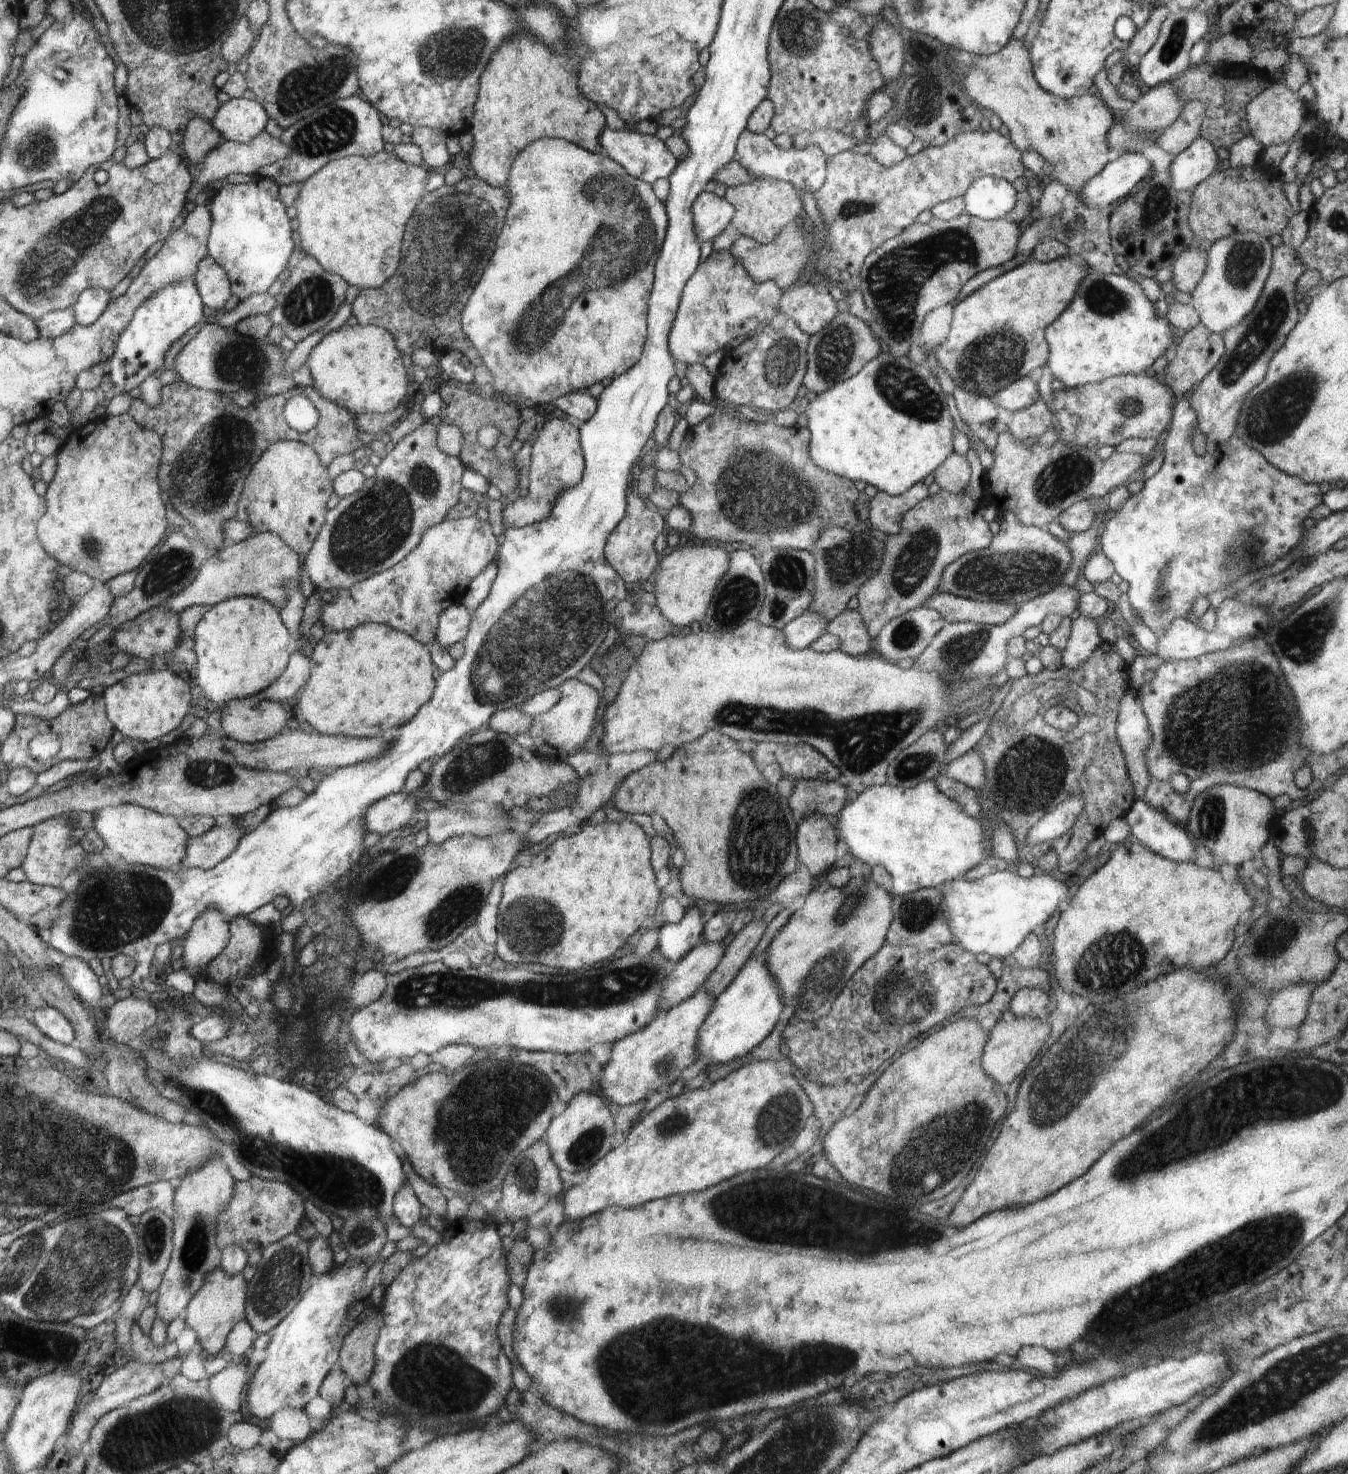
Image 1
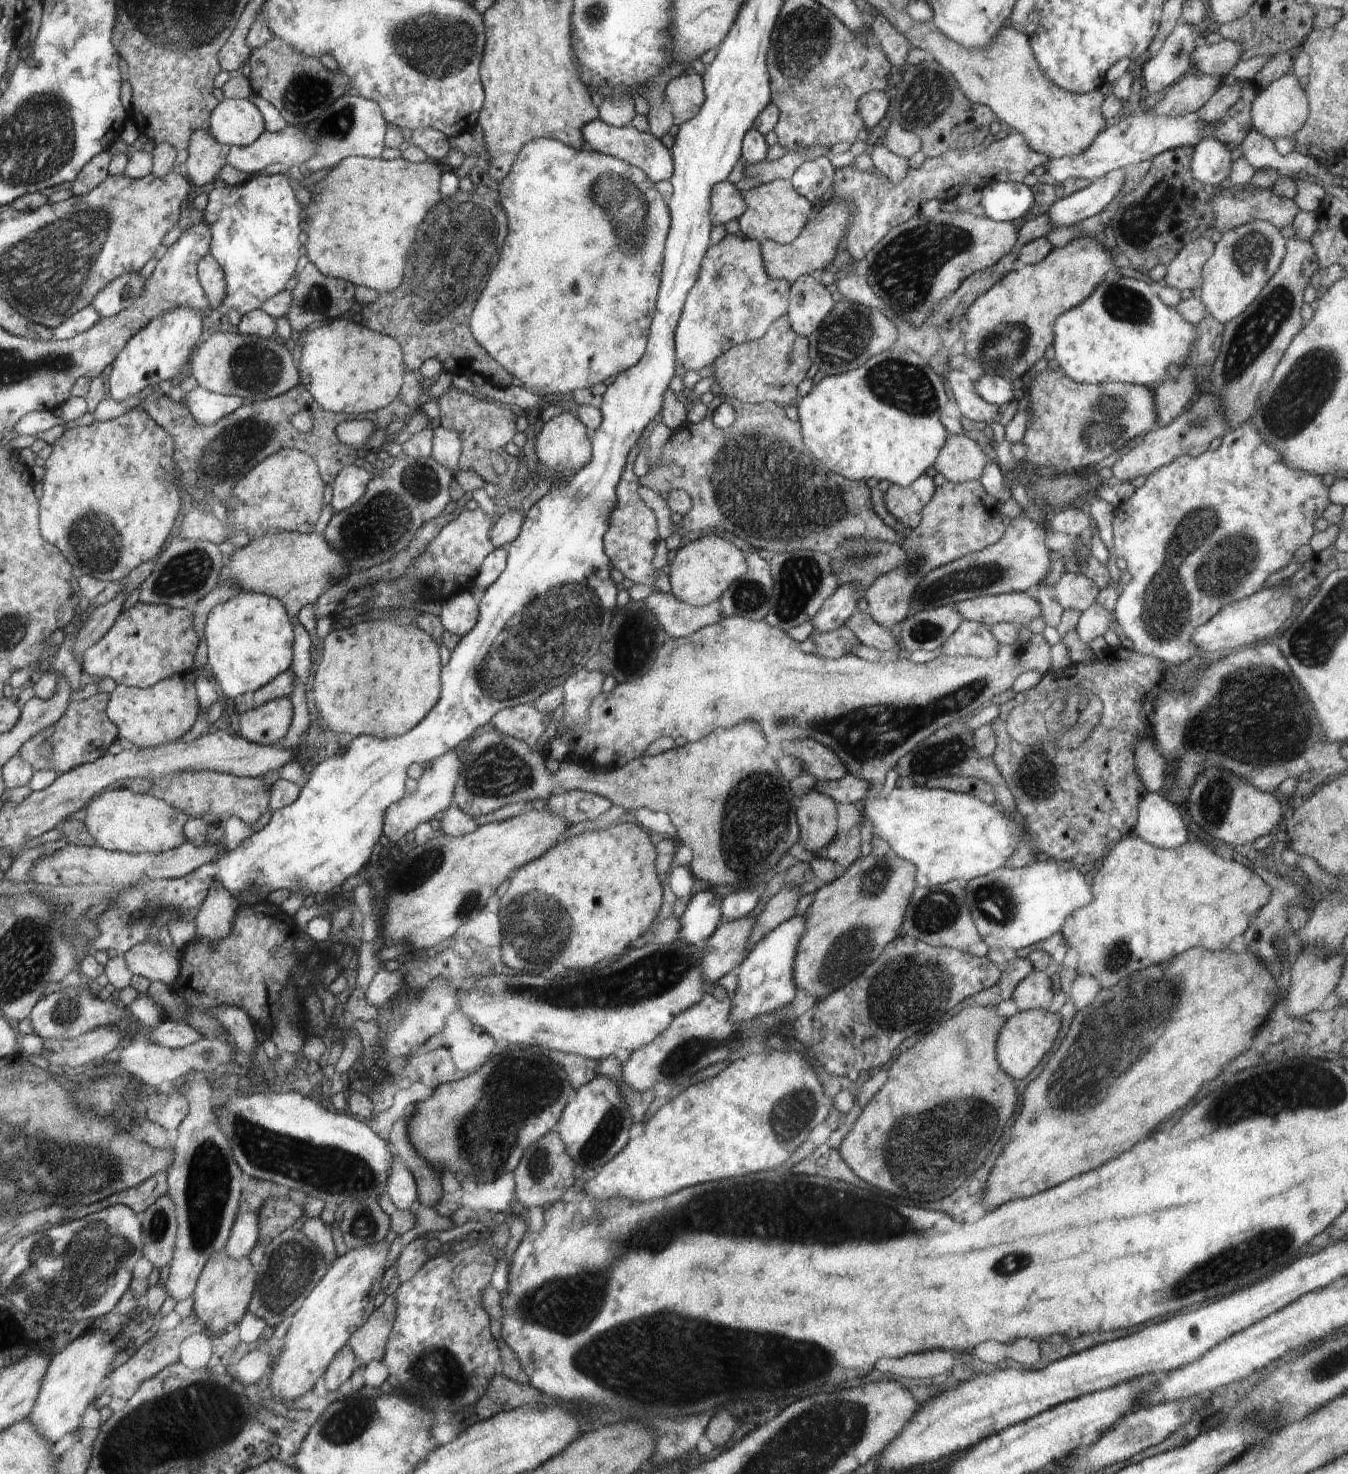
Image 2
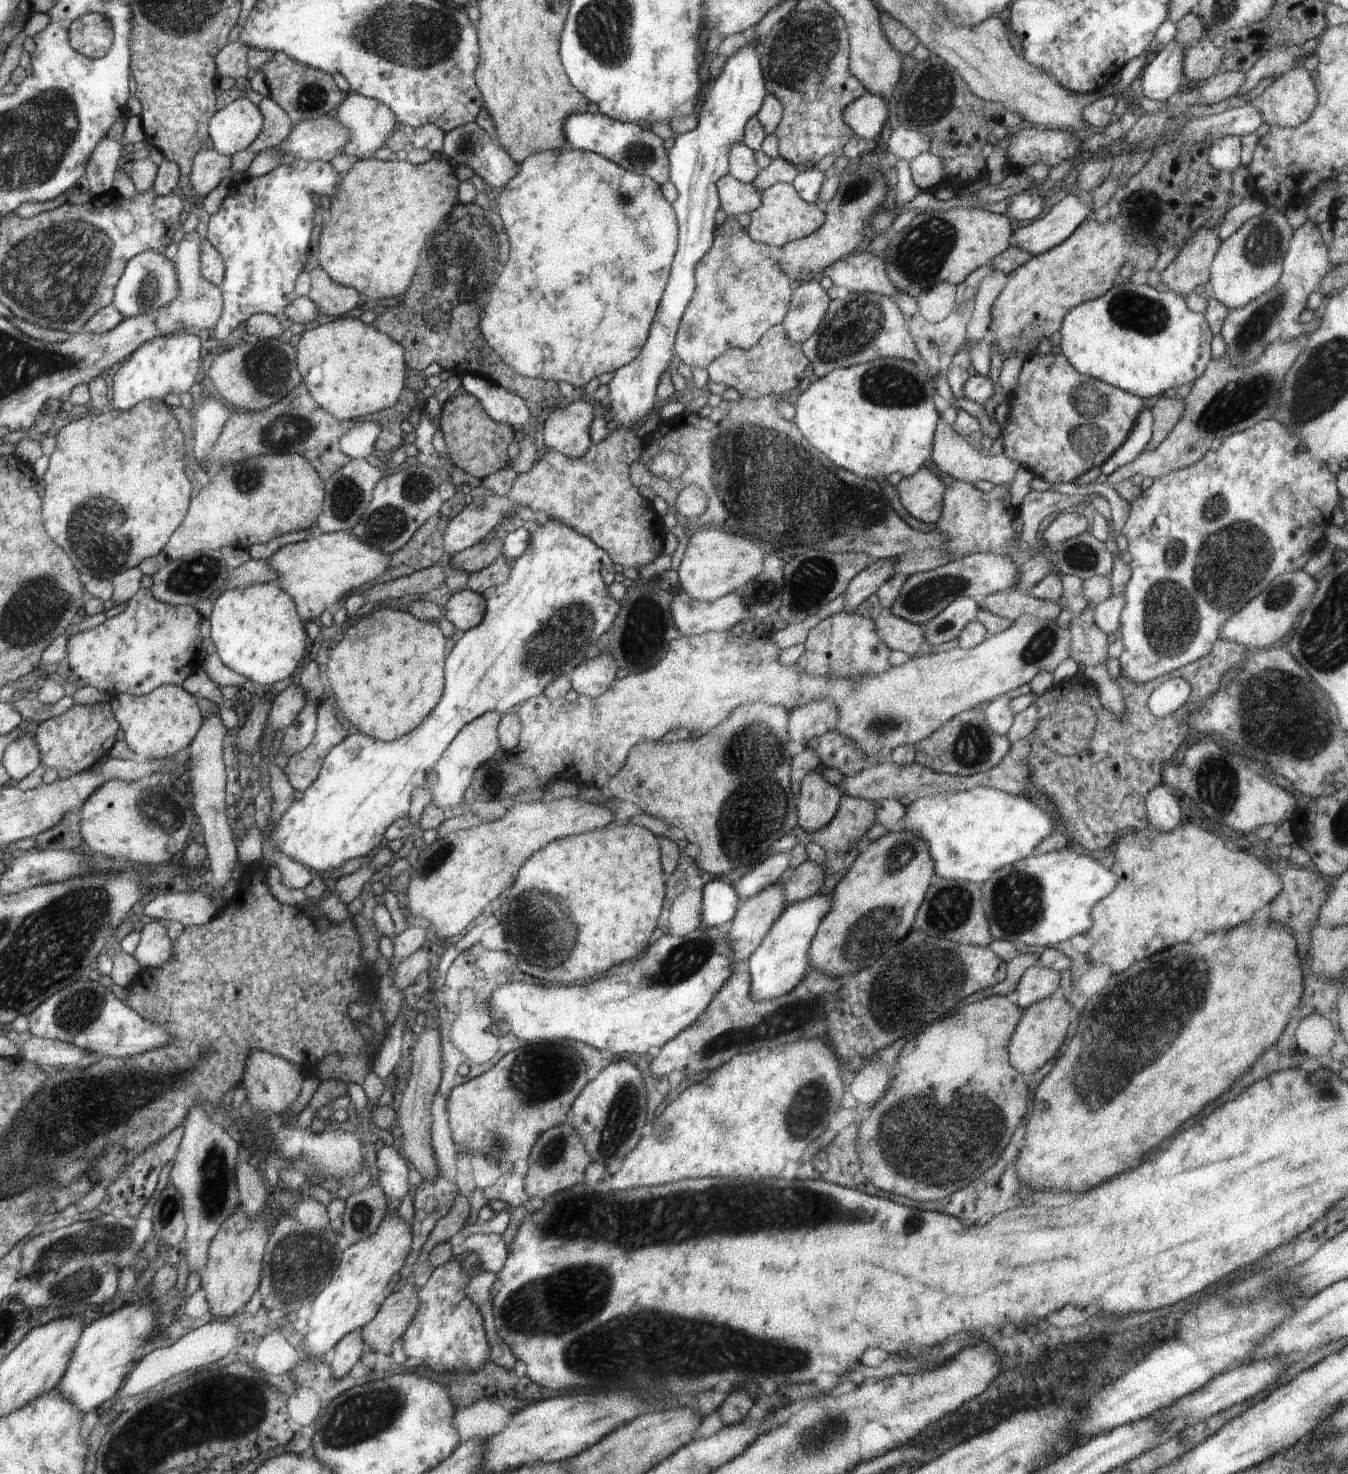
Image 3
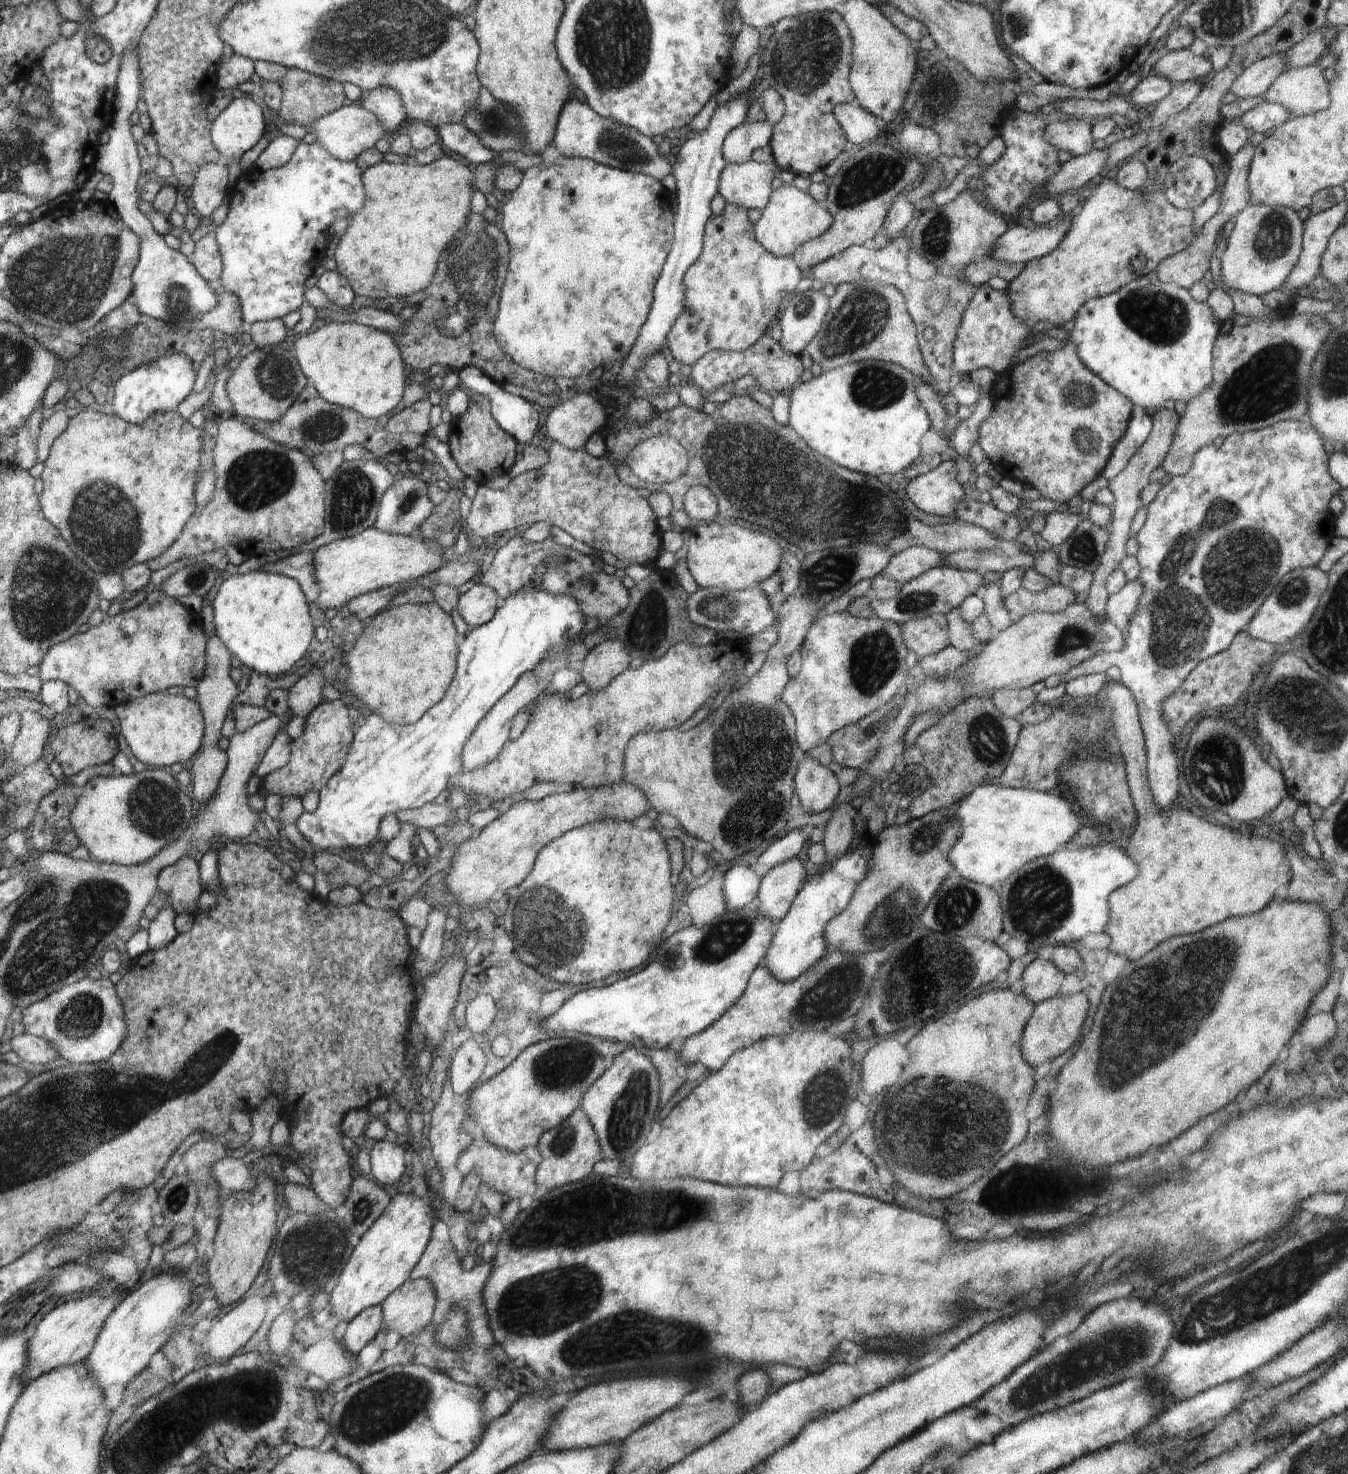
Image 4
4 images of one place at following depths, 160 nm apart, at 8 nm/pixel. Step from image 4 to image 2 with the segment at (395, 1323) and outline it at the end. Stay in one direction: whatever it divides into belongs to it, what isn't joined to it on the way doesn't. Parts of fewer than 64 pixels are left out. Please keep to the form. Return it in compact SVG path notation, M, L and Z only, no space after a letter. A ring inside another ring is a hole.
M393 1295L384 1300L366 1324L354 1333L349 1340L359 1364L367 1365L373 1360L383 1360L390 1334L392 1334L397 1302Z

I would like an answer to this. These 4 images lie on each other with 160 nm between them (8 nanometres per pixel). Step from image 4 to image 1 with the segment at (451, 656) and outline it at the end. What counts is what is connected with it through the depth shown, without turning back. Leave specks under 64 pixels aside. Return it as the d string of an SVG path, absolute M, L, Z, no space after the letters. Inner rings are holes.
M365 622L362 625L357 626L358 630L343 630L338 632L325 633L324 637L320 639L314 647L311 648L310 660L314 664L314 668L309 673L309 680L306 687L304 686L304 692L301 694L296 714L301 714L305 718L305 724L312 729L318 730L320 734L335 734L344 735L350 737L382 737L391 733L395 728L399 728L401 725L406 725L412 721L418 714L422 706L425 706L433 698L434 690L434 664L430 660L430 652L426 650L424 644L416 642L412 635L404 634L399 630L392 630L390 626L384 626L384 624L376 624L375 622Z

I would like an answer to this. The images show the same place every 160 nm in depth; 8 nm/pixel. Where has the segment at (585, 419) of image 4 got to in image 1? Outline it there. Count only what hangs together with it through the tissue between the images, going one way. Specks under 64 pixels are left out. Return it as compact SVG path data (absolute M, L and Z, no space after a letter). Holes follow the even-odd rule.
M554 417L545 422L531 450L532 462L529 470L529 484L519 499L503 509L504 528L506 528L505 524L510 527L525 527L548 518L558 493L561 493L565 488L577 485L581 481L582 472L585 472L585 460L582 460L582 451L583 448L580 448L580 442L578 442L578 430L568 420Z

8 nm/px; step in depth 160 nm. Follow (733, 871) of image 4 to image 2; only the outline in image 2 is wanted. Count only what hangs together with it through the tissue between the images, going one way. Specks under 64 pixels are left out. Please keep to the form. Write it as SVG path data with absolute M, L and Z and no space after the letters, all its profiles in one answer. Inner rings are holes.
M704 890L692 895L691 898L686 901L687 907L680 914L679 923L679 938L684 939L688 943L694 943L695 945L702 945L705 940L709 939L714 931L719 927L719 924L723 922L723 914L721 911L721 902L712 891Z

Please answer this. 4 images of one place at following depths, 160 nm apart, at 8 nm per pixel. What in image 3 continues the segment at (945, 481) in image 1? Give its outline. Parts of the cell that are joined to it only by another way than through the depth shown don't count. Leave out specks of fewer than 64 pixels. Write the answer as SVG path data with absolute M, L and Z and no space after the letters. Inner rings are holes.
M939 416L935 430L931 459L942 473L950 474L956 480L976 483L979 480L988 480L992 484L1010 487L1016 478L1015 470L1018 470L1019 464L1010 460L1004 452L993 455L987 452L981 452L974 449L964 437L961 437L948 422Z

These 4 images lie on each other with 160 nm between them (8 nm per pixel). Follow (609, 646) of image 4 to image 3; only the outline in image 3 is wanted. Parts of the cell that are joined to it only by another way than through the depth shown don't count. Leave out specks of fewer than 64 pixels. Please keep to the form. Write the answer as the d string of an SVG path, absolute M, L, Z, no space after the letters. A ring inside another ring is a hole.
M604 654L596 656L594 660L588 659L584 664L574 668L570 672L570 678L578 694L597 696L608 690L618 670L612 654Z

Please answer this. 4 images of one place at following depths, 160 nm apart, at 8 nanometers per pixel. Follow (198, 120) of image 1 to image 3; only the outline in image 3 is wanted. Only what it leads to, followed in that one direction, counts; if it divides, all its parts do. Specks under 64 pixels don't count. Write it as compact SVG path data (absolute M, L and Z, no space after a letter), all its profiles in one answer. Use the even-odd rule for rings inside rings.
M202 149L198 152L196 158L192 162L192 174L190 174L190 182L196 195L205 198L222 182L224 177L230 176L231 172L231 156L220 154L216 149Z

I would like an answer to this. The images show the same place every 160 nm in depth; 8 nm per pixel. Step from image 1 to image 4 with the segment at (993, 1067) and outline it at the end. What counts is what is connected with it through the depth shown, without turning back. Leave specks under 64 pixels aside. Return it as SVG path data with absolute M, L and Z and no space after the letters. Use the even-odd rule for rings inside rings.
M1087 991L1077 994L1057 995L1053 998L1036 1003L1032 1016L1028 1020L1021 1036L1021 1051L1026 1062L1035 1068L1038 1064L1058 1058L1072 1048L1072 1044L1080 1036L1080 1028L1086 1018L1089 1003Z

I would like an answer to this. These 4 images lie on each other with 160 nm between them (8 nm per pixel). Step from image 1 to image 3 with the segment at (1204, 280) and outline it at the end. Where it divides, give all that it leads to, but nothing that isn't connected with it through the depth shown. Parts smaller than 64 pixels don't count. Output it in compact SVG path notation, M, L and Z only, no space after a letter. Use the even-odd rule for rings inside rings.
M1266 207L1261 214L1247 220L1232 236L1220 243L1211 262L1209 281L1213 288L1212 298L1229 309L1237 309L1276 286L1293 232L1285 212L1274 207Z

